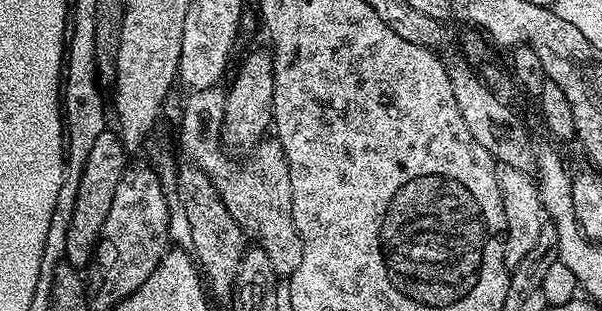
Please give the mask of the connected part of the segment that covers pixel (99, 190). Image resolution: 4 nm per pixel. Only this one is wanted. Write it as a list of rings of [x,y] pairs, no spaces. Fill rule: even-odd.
[[[107,129],[95,137],[95,145],[91,145],[91,153],[87,153],[87,161],[83,165],[83,173],[79,177],[75,209],[71,213],[71,221],[67,225],[67,245],[64,262],[78,269],[88,268],[93,259],[93,250],[97,248],[99,233],[103,229],[103,221],[107,221],[107,212],[111,209],[111,200],[115,198],[115,185],[119,185],[121,175],[125,172],[127,148],[116,130]]]

